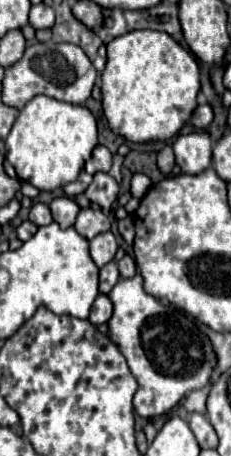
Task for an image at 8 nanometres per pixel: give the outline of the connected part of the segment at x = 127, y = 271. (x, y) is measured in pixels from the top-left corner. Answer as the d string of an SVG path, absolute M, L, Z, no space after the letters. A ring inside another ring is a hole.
M125 255L117 265L119 265L119 273L121 273L123 279L129 279L129 277L133 277L133 275L137 273L137 269L135 269L135 261L133 261L129 255Z

